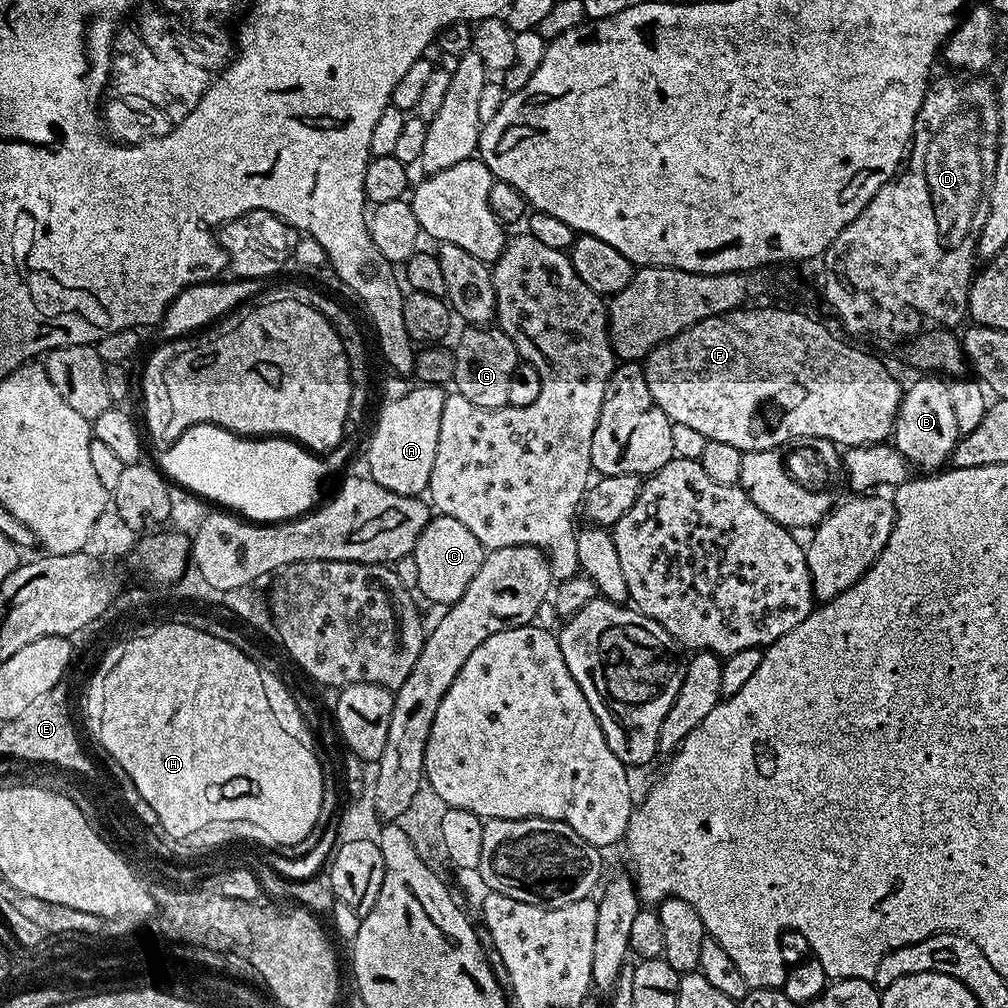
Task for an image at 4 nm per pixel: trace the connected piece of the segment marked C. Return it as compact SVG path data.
M433 515L422 530L415 548L410 555L418 562L418 592L439 606L447 606L458 602L462 594L466 594L466 586L470 586L470 578L478 574L478 566L482 566L486 549L480 545L478 538L458 522L458 518Z

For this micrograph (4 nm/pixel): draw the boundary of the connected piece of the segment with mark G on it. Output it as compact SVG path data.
M468 326L457 338L452 348L454 374L452 384L455 391L466 402L483 408L507 408L510 377L518 362L518 344L498 326Z

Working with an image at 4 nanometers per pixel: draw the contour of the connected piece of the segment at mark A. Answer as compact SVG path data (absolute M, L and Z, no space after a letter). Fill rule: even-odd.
M415 385L404 398L385 403L368 444L369 477L392 493L421 495L427 491L438 448L438 431L447 393L441 385Z

